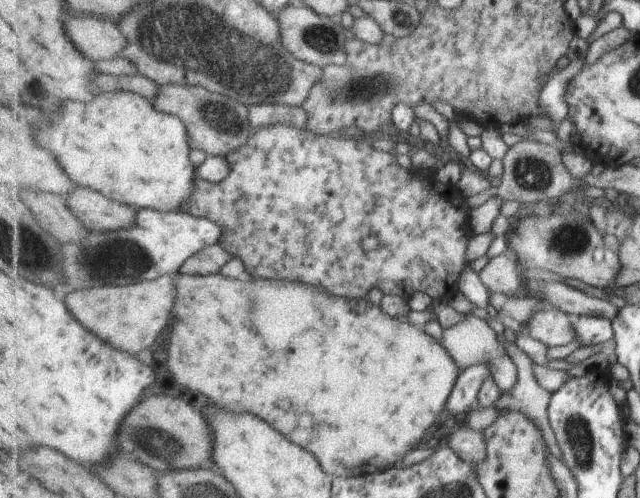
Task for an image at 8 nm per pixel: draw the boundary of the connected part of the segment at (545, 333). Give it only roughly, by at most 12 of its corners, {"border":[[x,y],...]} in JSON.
{"border":[[547,304],[524,327],[540,344],[577,339],[569,313]]}

